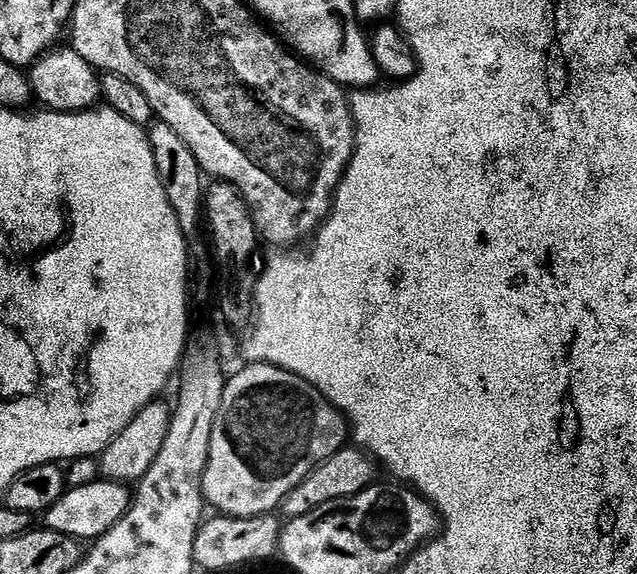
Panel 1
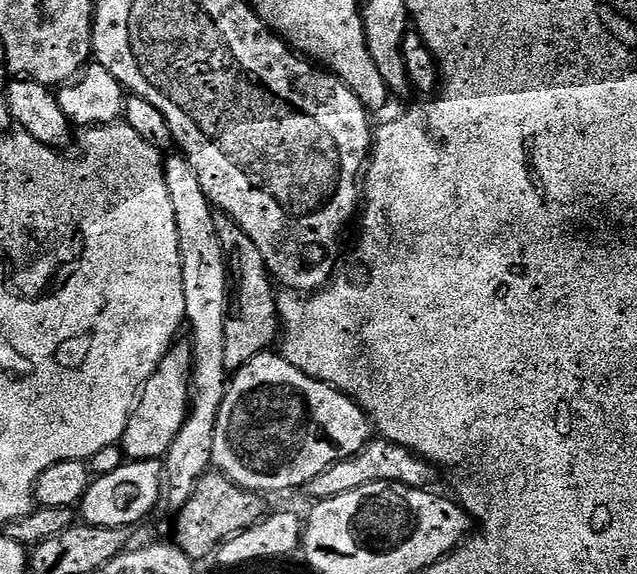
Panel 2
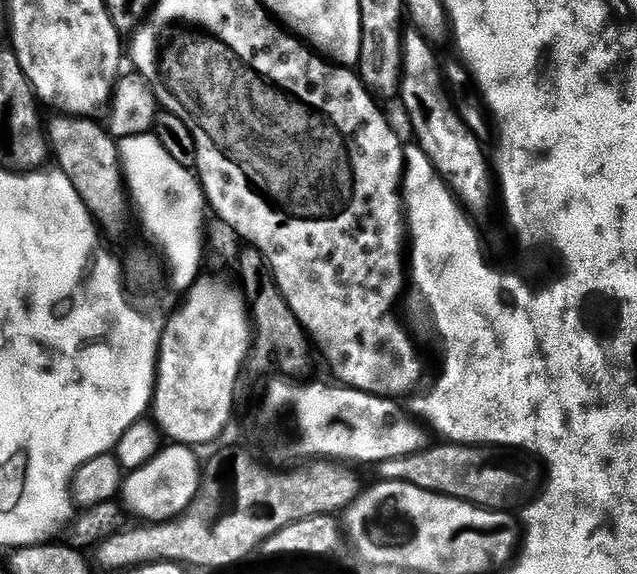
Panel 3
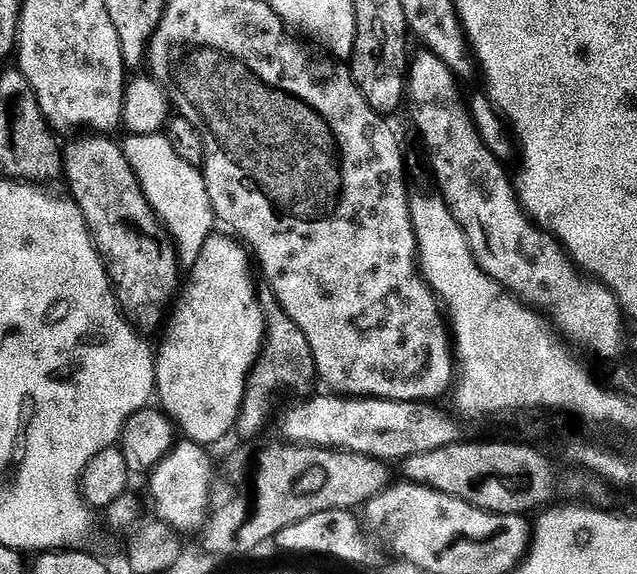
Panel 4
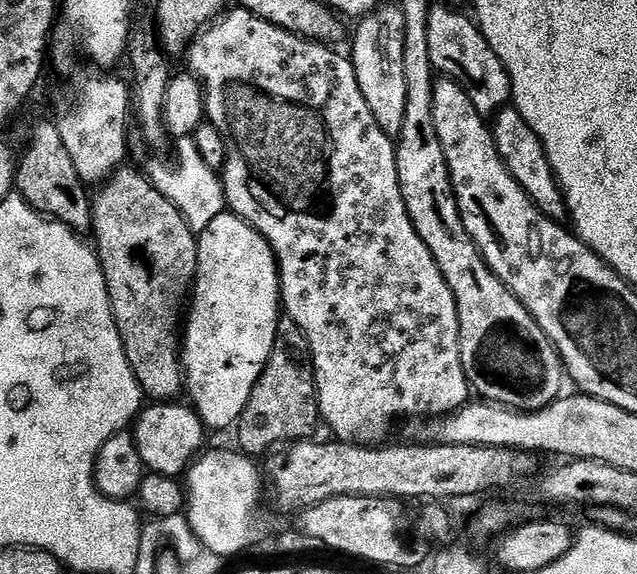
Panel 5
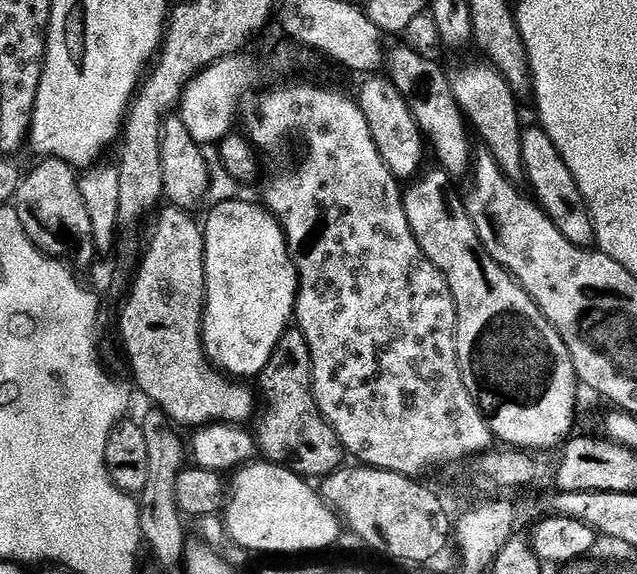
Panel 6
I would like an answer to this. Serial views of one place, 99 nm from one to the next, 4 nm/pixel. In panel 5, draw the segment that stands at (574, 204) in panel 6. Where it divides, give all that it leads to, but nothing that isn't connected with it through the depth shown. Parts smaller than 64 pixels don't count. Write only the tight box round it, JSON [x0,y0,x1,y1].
[490,106,568,222]

